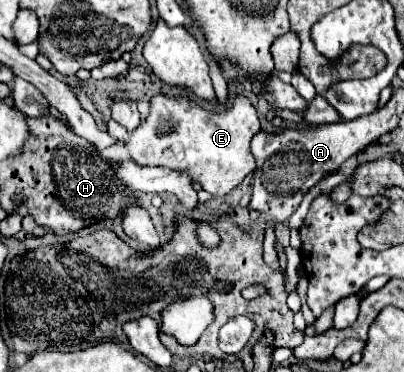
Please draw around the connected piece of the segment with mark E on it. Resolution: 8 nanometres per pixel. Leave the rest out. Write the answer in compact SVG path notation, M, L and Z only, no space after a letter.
M156 95L150 103L150 115L140 127L130 133L126 151L138 165L168 167L184 171L192 181L198 181L212 195L226 195L254 171L250 141L260 131L260 119L254 105L246 97L236 97L218 111L204 109L190 99L168 99Z

